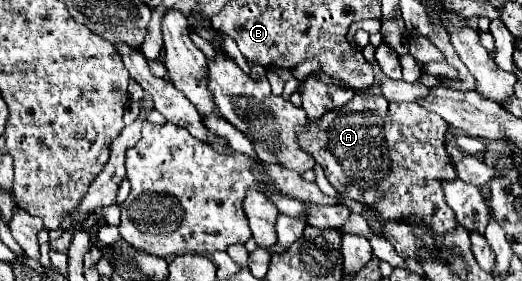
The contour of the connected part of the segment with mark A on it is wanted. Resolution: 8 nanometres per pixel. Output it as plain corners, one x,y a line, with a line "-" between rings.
358,90
346,108
328,112
320,124
298,132
298,144
324,168
328,182
346,198
372,204
384,218
412,216
434,232
452,232
458,224
444,202
442,180
454,180
454,164
444,150
448,124
420,104
388,102
378,90

